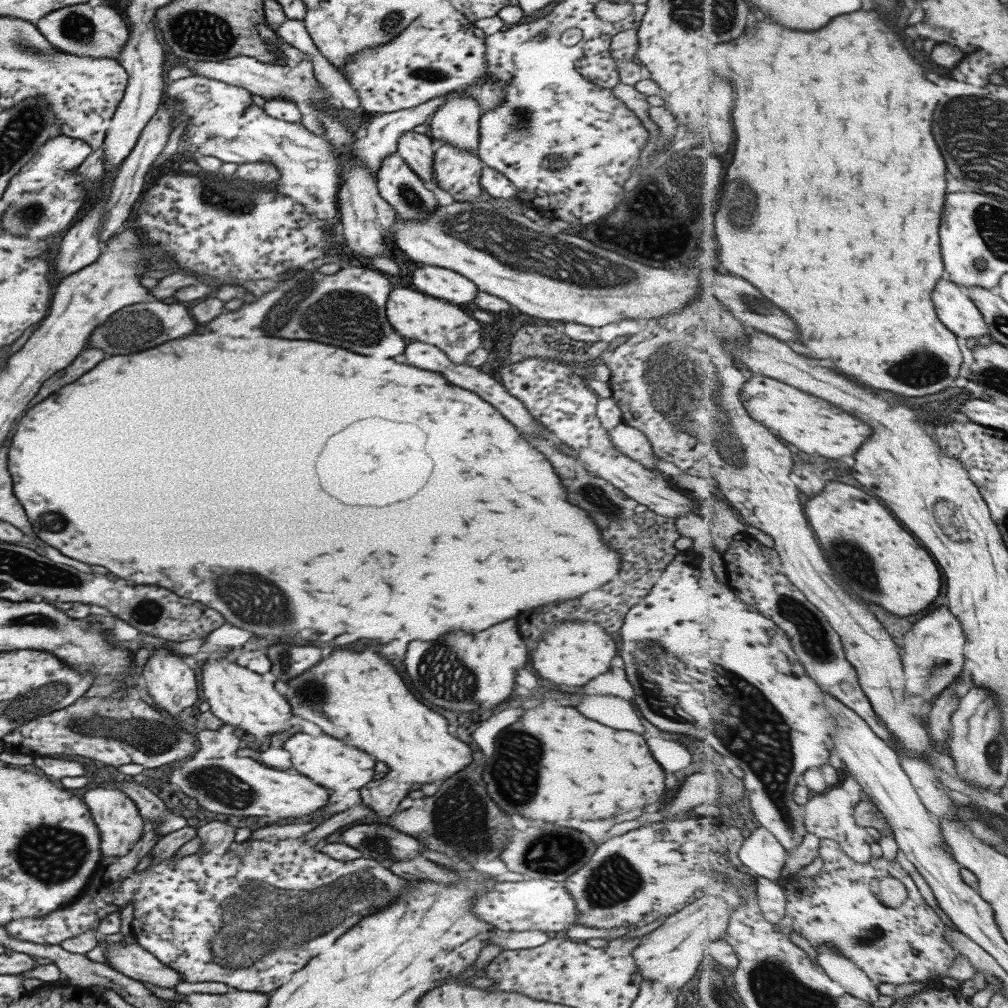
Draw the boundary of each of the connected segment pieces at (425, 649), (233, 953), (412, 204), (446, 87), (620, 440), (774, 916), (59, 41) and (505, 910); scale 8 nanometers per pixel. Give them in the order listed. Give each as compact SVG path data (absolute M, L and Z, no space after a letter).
M506 620L478 634L448 632L436 642L408 644L406 652L406 674L412 680L410 690L428 704L436 704L448 710L472 712L480 704L492 706L504 702L512 694L514 674L528 662L528 650L522 636L518 634L516 620Z
M144 819L143 833L137 845L120 856L120 860L103 855L88 886L75 901L48 915L35 919L16 919L5 924L8 936L36 944L59 945L63 940L97 928L106 916L120 913L121 908L132 902L132 906L135 906L131 924L133 938L168 968L179 972L184 981L224 982L238 991L272 992L286 984L310 959L330 948L336 939L366 915L378 912L394 902L406 886L406 880L392 874L389 868L384 868L377 860L364 857L336 860L321 849L314 848L314 845L308 846L302 838L274 842L234 841L216 860L205 857L202 851L181 857L174 854L135 872L134 868L139 861L159 841L155 828L156 821Z
M397 153L390 154L390 156L384 158L377 172L376 181L379 195L386 202L389 202L398 216L404 220L421 221L439 205L434 194L425 188L423 180Z
M442 2L438 8L416 18L394 40L357 52L353 58L347 60L344 74L352 88L357 90L361 106L367 112L382 114L416 107L448 92L467 88L471 84L479 84L485 78L487 69L485 38L473 33L475 27L474 21L463 14L454 14L448 8L448 2Z
M621 422L608 431L608 436L622 454L644 465L644 468L660 473L656 468L658 458L653 453L651 441L640 429Z
M756 877L760 906L769 921L778 924L788 915L788 894L780 881Z
M99 1L57 8L41 18L35 25L46 40L58 50L76 56L94 56L95 58L108 56L117 59L123 46L126 46L128 42L130 31L122 16L113 7Z
M546 879L496 883L485 894L475 896L473 911L480 920L484 920L497 930L506 932L524 932L525 930L560 932L573 926L579 918L576 901L569 890L554 880Z

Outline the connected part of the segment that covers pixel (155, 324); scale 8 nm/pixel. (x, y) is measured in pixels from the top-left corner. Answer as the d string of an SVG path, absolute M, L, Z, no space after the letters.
M152 300L131 304L111 314L106 322L103 322L89 338L87 347L99 348L105 354L130 354L154 348L166 340L182 338L186 334L192 334L196 330L194 318L188 314L188 310L178 303L167 304L163 301Z

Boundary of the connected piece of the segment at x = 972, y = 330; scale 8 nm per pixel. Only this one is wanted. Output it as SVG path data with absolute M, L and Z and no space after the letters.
M942 279L935 292L939 317L958 336L978 339L991 334L983 309L976 304L966 288L951 279Z

